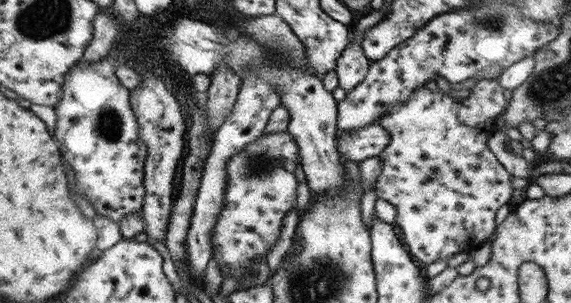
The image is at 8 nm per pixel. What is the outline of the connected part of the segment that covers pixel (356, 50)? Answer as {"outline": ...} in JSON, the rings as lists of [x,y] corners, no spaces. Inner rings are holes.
{"outline":[[[349,29],[347,44],[342,48],[333,70],[338,78],[338,86],[345,92],[356,87],[365,78],[371,62],[365,58],[361,45],[351,41],[352,36],[352,30]]]}

